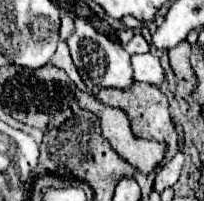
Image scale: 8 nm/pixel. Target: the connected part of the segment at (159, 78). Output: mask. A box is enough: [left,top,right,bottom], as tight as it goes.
[132,52,164,86]

